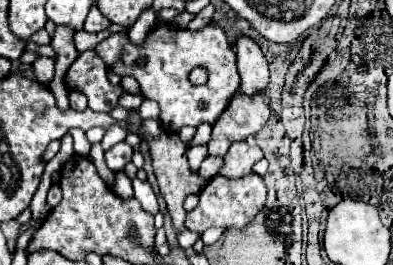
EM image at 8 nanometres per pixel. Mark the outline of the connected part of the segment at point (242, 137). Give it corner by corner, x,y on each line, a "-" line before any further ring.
234,95
228,109
218,117
212,127
212,139
208,143
210,155
224,157
234,141
246,141
250,135
256,135
266,125
268,117
270,109
264,95

